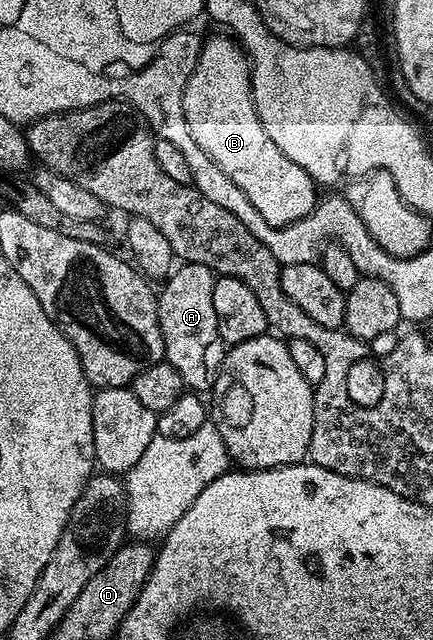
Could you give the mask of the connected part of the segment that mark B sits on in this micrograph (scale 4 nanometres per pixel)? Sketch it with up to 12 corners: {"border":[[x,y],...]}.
{"border":[[203,39],[182,92],[194,144],[262,220],[316,209],[318,184],[262,128],[250,59]]}

